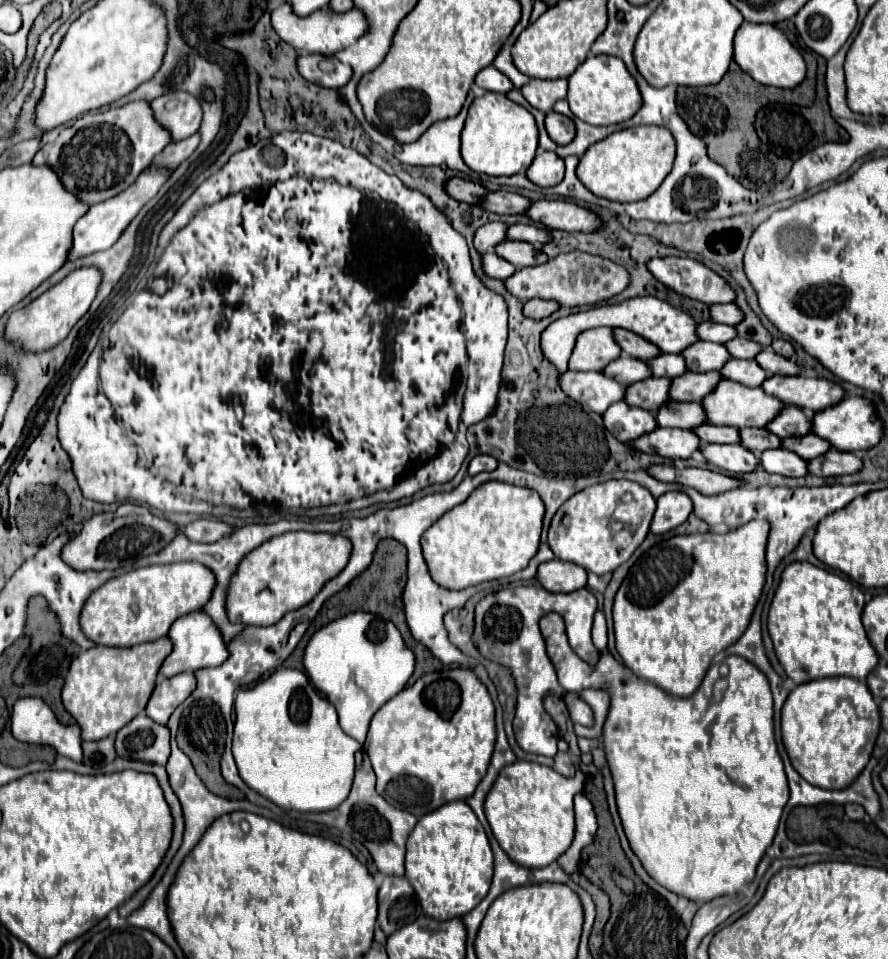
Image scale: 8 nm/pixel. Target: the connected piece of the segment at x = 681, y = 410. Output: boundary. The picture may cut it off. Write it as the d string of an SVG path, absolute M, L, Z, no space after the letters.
M678 403L664 405L656 413L656 419L660 421L660 427L678 427L678 429L696 429L704 423L708 423L706 411L702 403Z

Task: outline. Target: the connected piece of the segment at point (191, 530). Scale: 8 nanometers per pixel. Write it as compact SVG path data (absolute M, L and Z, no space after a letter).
M200 519L184 527L184 535L196 543L214 543L234 531L232 525L214 519Z

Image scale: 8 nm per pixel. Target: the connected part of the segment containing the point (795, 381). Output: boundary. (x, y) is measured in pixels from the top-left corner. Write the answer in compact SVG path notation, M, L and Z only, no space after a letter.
M774 375L764 381L764 391L772 393L788 405L798 405L808 415L816 415L832 405L838 405L844 399L844 389L828 379L810 379L810 377L782 377Z

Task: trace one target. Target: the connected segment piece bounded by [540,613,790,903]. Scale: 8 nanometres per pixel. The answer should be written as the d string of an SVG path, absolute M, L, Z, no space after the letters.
M548 613L546 617L542 617L540 631L544 635L546 651L548 651L548 657L554 665L554 669L556 669L558 681L568 693L580 693L582 689L588 689L592 685L608 685L608 689L612 689L612 711L608 713L608 725L604 725L604 751L606 751L608 765L610 765L610 771L612 771L612 777L614 777L616 803L618 803L618 813L622 817L624 831L628 835L628 841L630 841L634 853L640 857L640 861L646 867L646 871L650 873L650 877L654 877L662 887L666 887L666 889L670 889L670 891L674 891L682 897L688 897L696 903L706 903L706 901L712 901L712 899L722 897L722 895L738 893L744 885L748 885L754 879L756 867L758 867L760 859L764 857L768 845L772 843L772 839L776 835L776 829L778 829L778 823L780 823L780 817L782 817L782 811L784 811L784 807L790 799L790 789L788 789L788 779L786 779L786 773L784 773L784 763L782 763L782 757L778 753L778 745L776 745L776 737L774 737L774 699L772 699L772 691L770 691L770 685L768 685L768 679L764 677L764 673L760 669L756 669L756 665L746 661L744 657L730 655L724 661L730 669L728 675L726 675L728 687L722 693L722 699L718 703L710 703L710 693L714 689L714 683L720 679L718 665L712 665L708 669L700 689L694 695L674 697L674 695L662 691L660 687L656 687L652 683L640 681L630 669L620 665L608 651L602 653L596 667L586 665L570 649L570 645L566 643L566 627L564 627L564 621L558 613Z

